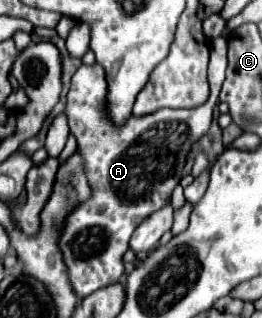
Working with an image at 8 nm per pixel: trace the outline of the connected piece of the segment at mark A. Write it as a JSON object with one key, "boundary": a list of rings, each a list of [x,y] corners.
{"boundary":[[[218,37],[210,41],[210,65],[208,65],[207,77],[210,86],[210,97],[204,105],[194,107],[194,109],[158,109],[148,115],[130,115],[126,123],[116,125],[112,117],[108,115],[108,83],[104,77],[104,69],[96,63],[92,67],[80,65],[80,69],[72,77],[72,87],[68,93],[68,105],[66,105],[66,115],[68,115],[68,125],[70,133],[78,141],[78,153],[82,155],[84,161],[84,173],[88,179],[88,185],[92,189],[92,195],[76,205],[66,219],[62,221],[62,233],[60,233],[60,253],[68,271],[68,281],[72,285],[72,291],[78,295],[78,299],[88,297],[90,293],[118,283],[124,275],[124,263],[122,257],[128,251],[128,241],[134,229],[152,213],[162,209],[164,205],[170,203],[170,195],[174,187],[182,179],[182,167],[186,165],[186,157],[192,149],[194,143],[198,143],[210,129],[212,125],[212,115],[218,105],[218,93],[224,83],[224,71],[228,63],[228,37]]]}

